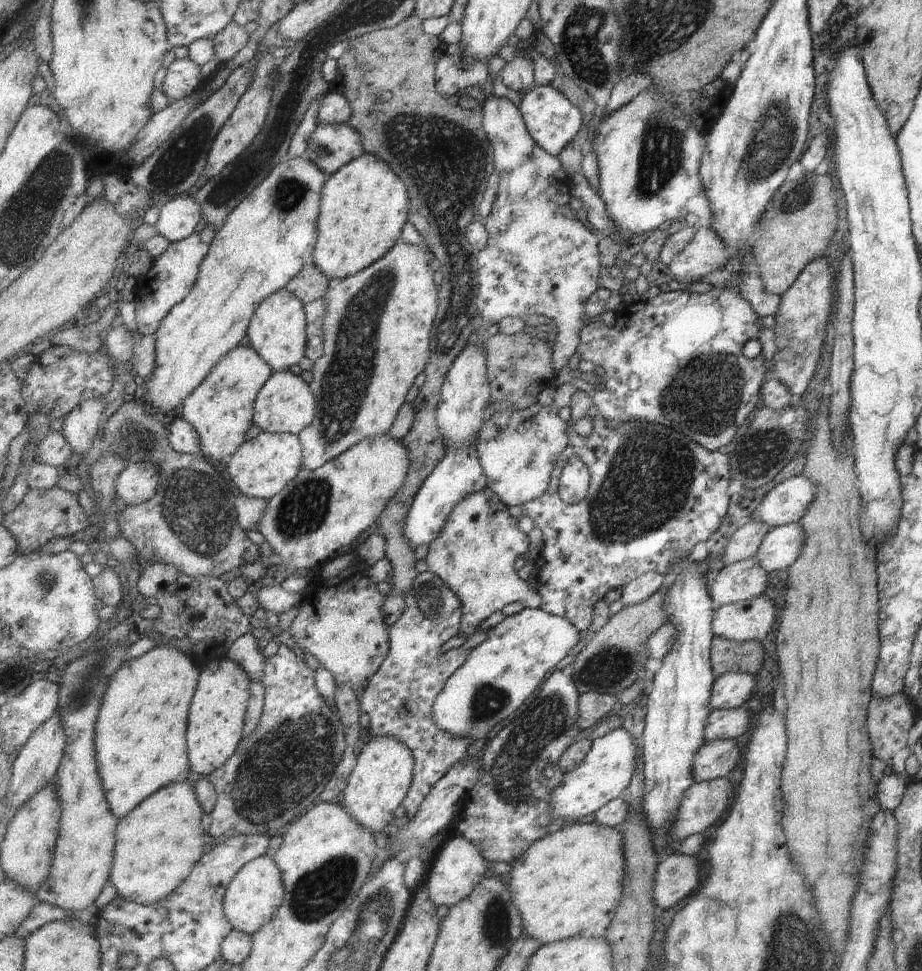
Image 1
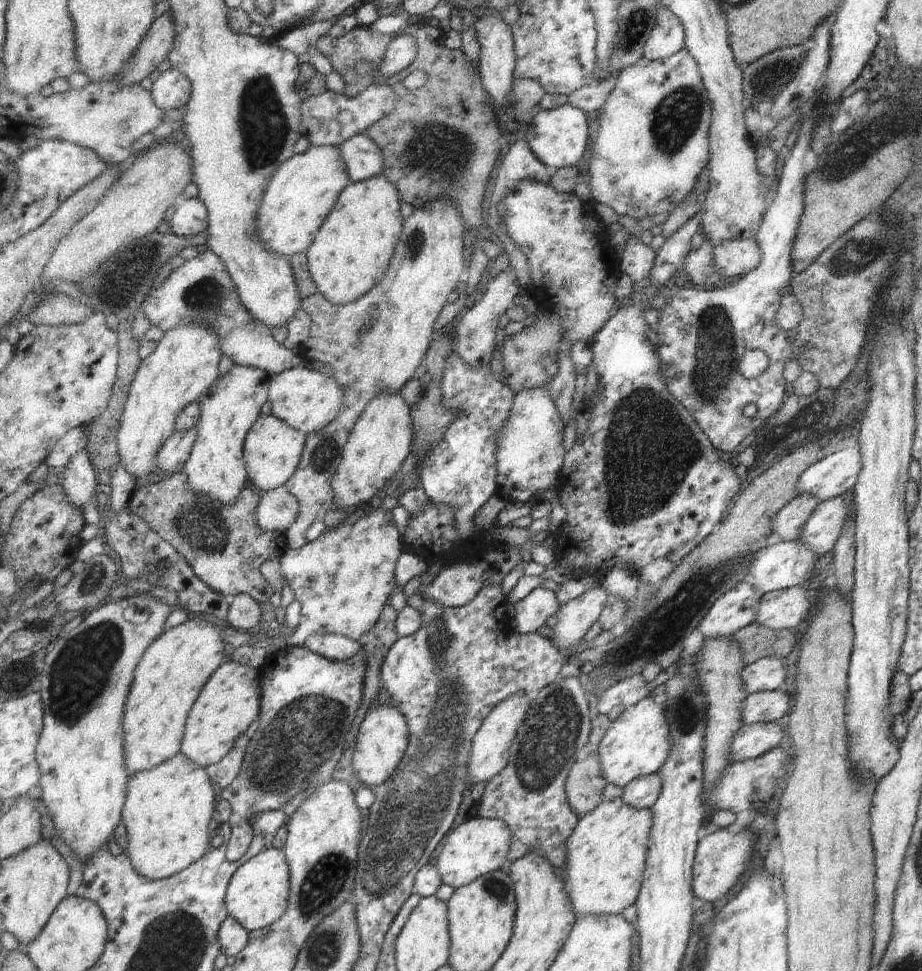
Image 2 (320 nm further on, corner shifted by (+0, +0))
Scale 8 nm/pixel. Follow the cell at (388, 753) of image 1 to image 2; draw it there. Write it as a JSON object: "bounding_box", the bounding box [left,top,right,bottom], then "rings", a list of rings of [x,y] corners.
{"bounding_box":[353,703,410,788],"rings":[[[391,703],[375,705],[359,727],[354,750],[353,764],[357,776],[369,788],[378,787],[392,778],[397,765],[404,758],[410,741],[410,730],[406,716]]]}

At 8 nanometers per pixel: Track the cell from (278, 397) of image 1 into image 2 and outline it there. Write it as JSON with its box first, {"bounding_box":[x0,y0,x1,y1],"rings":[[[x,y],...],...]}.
{"bounding_box":[267,366,344,435],"rings":[[[299,366],[274,375],[271,379],[267,410],[306,435],[331,424],[340,415],[343,407],[344,390],[329,374]]]}

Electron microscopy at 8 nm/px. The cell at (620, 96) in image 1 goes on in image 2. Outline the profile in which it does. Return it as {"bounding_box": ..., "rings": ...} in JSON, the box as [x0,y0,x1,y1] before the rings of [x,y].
{"bounding_box":[644,6,686,61],"rings":[[[662,6],[657,13],[657,24],[644,48],[644,56],[656,61],[669,58],[686,47],[684,22],[667,7]]]}

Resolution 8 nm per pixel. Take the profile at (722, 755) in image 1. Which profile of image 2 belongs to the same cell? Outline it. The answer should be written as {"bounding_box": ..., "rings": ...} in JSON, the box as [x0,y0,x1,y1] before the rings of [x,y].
{"bounding_box":[732,722,783,762],"rings":[[[760,722],[744,724],[732,742],[732,762],[752,759],[772,750],[773,746],[779,746],[779,740],[783,738],[781,728],[777,726],[779,722]]]}

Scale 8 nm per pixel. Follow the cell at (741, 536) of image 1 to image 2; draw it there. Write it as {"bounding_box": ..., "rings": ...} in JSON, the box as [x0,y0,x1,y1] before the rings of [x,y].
{"bounding_box":[772,493,819,541],"rings":[[[799,493],[772,518],[772,533],[779,535],[783,541],[797,540],[819,501],[816,496]]]}

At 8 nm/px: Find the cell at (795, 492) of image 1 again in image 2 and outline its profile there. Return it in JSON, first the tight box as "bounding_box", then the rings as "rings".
{"bounding_box":[796,439,860,501],"rings":[[[854,439],[844,441],[832,453],[821,456],[811,466],[808,466],[797,479],[796,491],[816,496],[820,501],[838,497],[851,491],[860,471],[860,452]]]}

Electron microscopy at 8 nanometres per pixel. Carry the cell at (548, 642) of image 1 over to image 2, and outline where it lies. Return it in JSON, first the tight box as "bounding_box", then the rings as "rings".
{"bounding_box":[548,579,610,653],"rings":[[[598,579],[597,584],[586,590],[583,595],[563,604],[564,606],[557,614],[559,622],[551,630],[548,639],[554,645],[557,644],[561,652],[569,653],[600,620],[610,595]]]}

